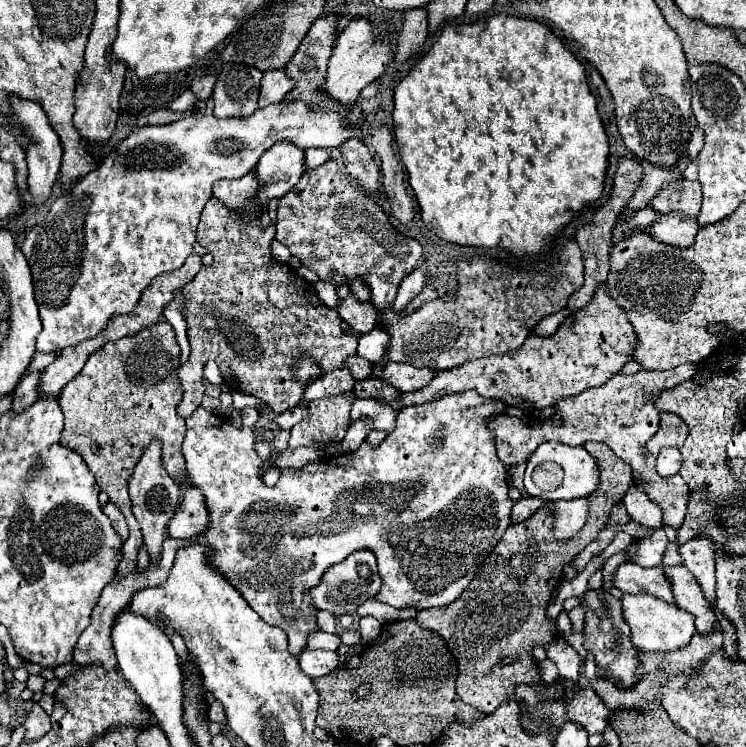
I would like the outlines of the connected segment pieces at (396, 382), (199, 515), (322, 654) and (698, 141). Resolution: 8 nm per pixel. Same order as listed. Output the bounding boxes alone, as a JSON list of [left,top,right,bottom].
[[377,359,435,393],[169,487,209,539],[299,649,339,679],[687,129,705,161]]

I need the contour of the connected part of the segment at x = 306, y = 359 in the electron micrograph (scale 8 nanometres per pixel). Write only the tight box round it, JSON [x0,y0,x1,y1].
[293,355,321,383]

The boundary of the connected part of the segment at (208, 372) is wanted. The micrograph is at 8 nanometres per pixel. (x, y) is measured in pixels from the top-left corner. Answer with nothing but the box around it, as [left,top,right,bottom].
[205,361,223,385]

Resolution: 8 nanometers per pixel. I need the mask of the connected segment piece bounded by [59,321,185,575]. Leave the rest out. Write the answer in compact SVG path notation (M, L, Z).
M165 321L155 323L95 351L81 373L63 387L59 399L65 415L63 447L83 457L101 491L109 495L109 501L115 503L127 519L129 539L123 543L123 561L119 563L119 573L123 575L131 573L137 565L137 547L143 543L139 523L131 513L127 483L139 455L143 455L151 439L163 439L163 467L167 467L169 475L179 483L185 479L185 459L181 455L185 419L177 415L177 405L183 397L183 387L177 377L179 357L181 349L173 327Z

